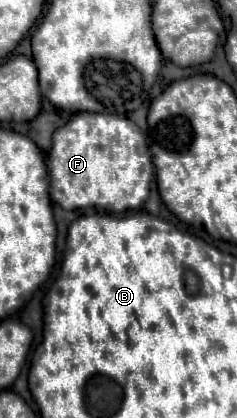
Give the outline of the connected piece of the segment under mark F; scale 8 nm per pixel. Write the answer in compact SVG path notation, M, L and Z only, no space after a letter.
M80 112L54 132L48 174L50 198L64 210L98 208L122 214L144 206L154 178L154 164L146 136L132 120L116 114Z

